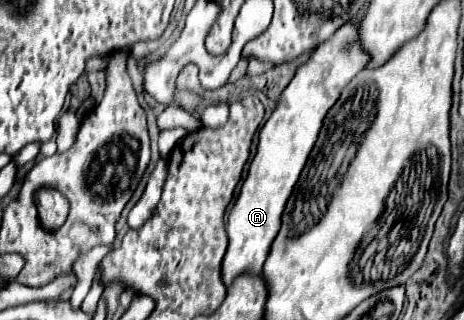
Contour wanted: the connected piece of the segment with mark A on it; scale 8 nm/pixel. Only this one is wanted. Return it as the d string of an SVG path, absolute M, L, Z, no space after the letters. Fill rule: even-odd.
M355 21L353 23L345 23L329 41L321 43L315 53L309 57L307 63L303 63L295 77L291 79L291 83L285 87L285 91L279 97L279 103L275 107L275 111L271 113L271 117L267 119L267 123L263 125L263 129L259 131L259 145L257 145L257 155L253 157L251 165L249 165L249 173L243 181L241 193L235 201L235 205L229 211L227 217L227 237L229 237L229 247L227 253L223 257L223 265L221 265L221 277L225 281L225 285L229 287L239 275L257 275L265 263L265 257L269 253L269 247L279 231L281 225L281 213L283 207L303 171L303 163L307 161L307 155L311 153L311 147L315 145L315 139L319 135L319 129L323 125L323 119L327 115L327 111L335 105L335 101L339 99L341 91L347 87L347 83L367 65L369 57L367 53L361 51L359 47L359 37L357 37L357 29L355 29Z

